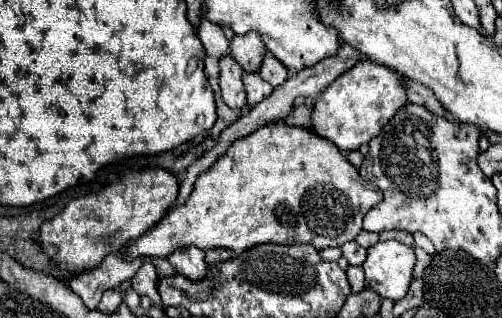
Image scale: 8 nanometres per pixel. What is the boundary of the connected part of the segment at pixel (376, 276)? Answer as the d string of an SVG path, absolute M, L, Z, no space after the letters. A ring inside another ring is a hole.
M379 241L367 249L367 259L361 267L369 289L397 301L405 297L409 289L413 265L415 255L411 247L399 241Z

